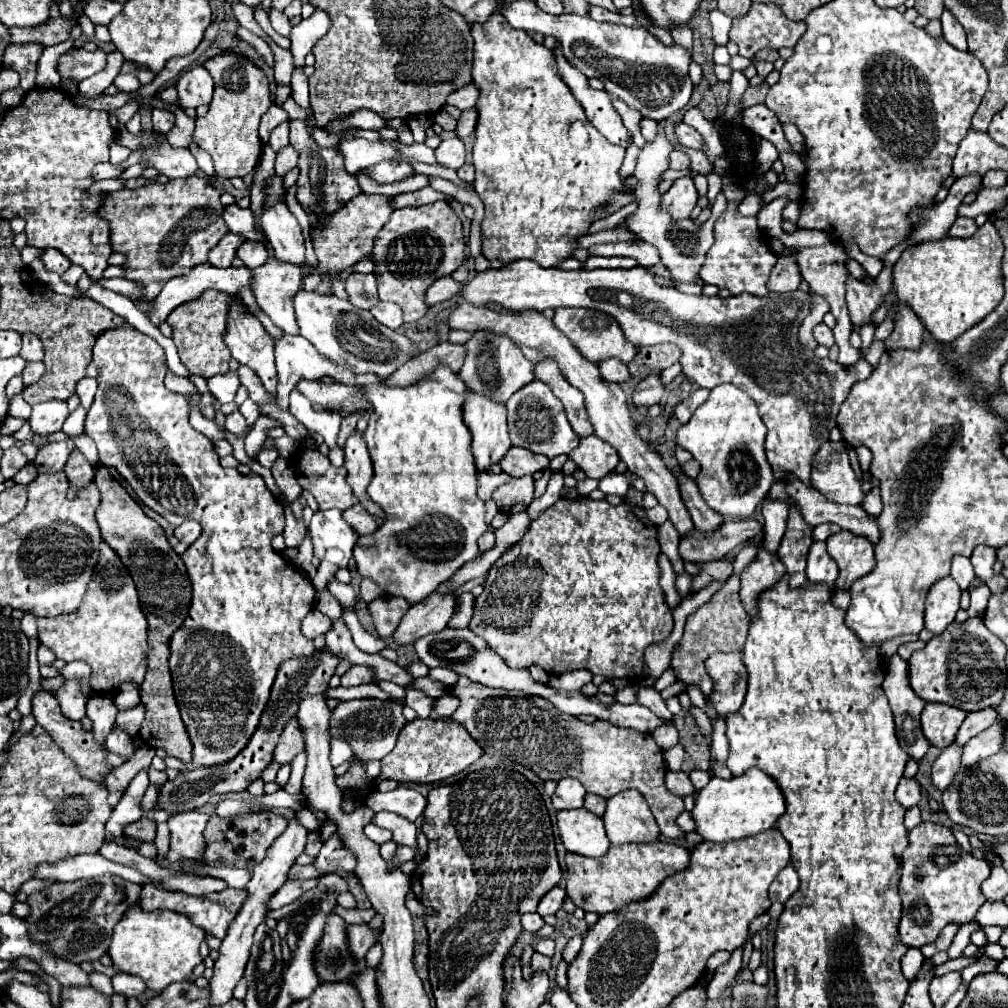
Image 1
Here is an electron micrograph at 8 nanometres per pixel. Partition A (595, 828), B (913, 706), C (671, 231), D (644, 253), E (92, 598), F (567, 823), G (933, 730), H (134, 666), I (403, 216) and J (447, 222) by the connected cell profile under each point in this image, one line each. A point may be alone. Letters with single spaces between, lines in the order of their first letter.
A F
B
C
D
E H
G
I J

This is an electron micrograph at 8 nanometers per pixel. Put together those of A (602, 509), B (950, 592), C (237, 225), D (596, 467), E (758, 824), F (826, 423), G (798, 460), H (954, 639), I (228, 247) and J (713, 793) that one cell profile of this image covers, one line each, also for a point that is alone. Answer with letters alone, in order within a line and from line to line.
A
B
C
D
E J
F G
H
I

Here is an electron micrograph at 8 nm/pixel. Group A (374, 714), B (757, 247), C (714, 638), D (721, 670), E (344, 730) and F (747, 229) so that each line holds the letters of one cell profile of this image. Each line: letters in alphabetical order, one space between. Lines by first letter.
A E
B F
C
D

